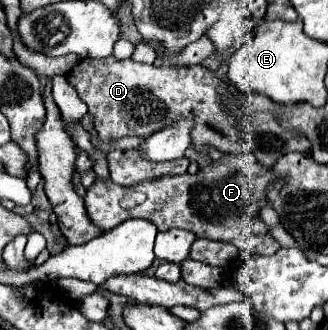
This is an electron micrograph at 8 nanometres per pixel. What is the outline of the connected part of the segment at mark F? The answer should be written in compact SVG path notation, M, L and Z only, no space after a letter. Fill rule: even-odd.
M224 154L218 162L200 168L196 174L186 172L176 176L162 176L138 182L134 186L118 186L112 182L112 178L108 180L96 178L96 182L86 190L84 202L92 222L106 232L130 218L144 218L152 222L160 232L166 232L170 228L182 228L194 232L198 238L220 240L220 242L246 242L252 236L252 220L258 220L260 210L268 206L266 192L278 178L280 176L270 172L270 168L260 166L254 154Z

